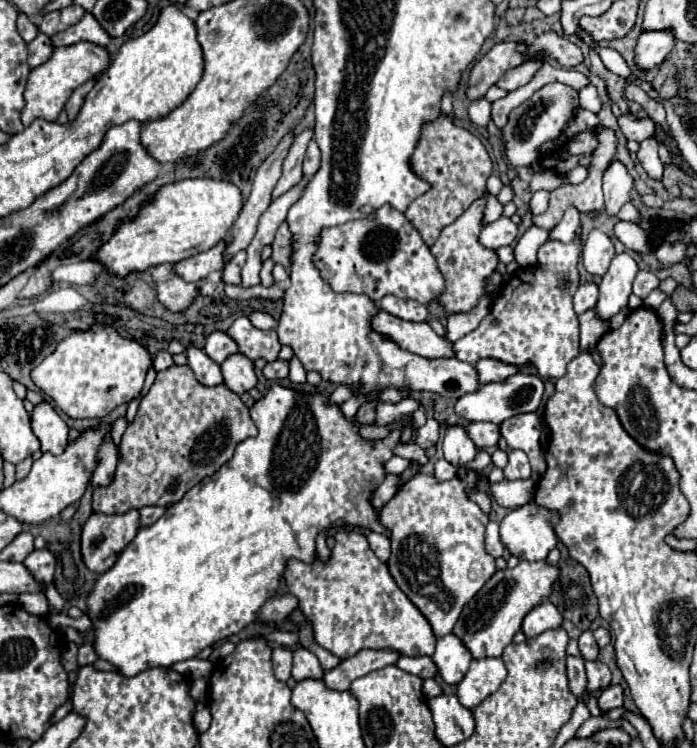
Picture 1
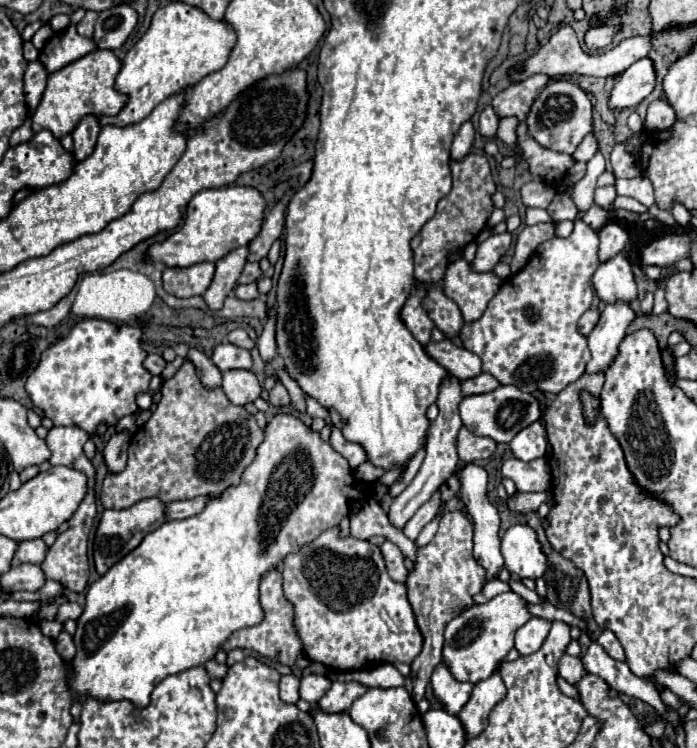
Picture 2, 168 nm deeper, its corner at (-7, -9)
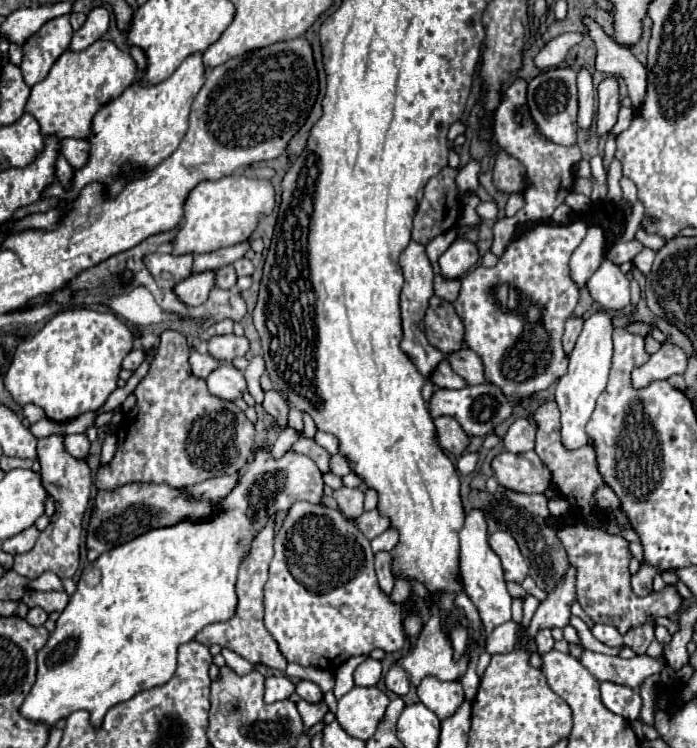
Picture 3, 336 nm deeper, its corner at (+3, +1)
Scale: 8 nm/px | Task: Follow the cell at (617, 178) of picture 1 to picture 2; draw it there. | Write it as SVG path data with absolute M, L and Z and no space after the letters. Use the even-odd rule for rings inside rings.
M608 222L598 234L600 234L600 248L598 248L600 262L606 262L606 260L618 256L628 242L628 234L616 222Z

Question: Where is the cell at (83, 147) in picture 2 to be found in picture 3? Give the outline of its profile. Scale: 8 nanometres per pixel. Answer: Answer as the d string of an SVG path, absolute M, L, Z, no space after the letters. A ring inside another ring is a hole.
M64 138L62 140L62 154L66 156L72 168L80 168L86 164L88 150L90 150L88 140L82 140L82 138Z

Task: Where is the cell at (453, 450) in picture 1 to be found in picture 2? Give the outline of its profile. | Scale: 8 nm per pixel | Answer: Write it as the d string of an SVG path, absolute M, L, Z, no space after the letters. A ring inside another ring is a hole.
M468 464L462 472L460 472L460 496L468 508L468 514L472 518L472 526L474 526L474 558L476 562L486 570L486 580L484 582L490 582L490 580L496 580L500 570L504 568L504 558L500 554L500 536L498 536L498 530L500 530L500 516L498 516L498 510L488 502L486 498L486 484L488 484L488 474L482 466L474 466L474 464Z

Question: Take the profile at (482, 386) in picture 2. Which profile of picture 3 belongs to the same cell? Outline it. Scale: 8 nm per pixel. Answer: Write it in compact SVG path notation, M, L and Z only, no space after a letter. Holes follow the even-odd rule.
M442 360L438 364L438 368L434 370L434 374L430 376L430 380L438 386L438 388L464 388L468 382L460 376L454 374L454 370L450 368L450 364L446 360Z

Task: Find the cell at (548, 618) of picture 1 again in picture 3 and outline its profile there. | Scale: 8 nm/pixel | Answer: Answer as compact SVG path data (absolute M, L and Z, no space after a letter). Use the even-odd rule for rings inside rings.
M514 620L504 622L502 626L494 628L494 632L486 638L484 650L488 654L506 654L512 652L516 646L516 636L522 630L522 624L516 624Z

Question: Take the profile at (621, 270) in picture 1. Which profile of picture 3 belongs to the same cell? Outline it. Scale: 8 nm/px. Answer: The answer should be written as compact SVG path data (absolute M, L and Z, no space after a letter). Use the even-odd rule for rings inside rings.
M598 310L584 320L582 334L576 340L576 346L570 354L570 364L566 376L558 380L556 386L556 404L562 412L562 442L566 448L574 450L588 442L586 422L592 416L596 398L602 394L608 382L608 372L612 366L612 316L606 310Z

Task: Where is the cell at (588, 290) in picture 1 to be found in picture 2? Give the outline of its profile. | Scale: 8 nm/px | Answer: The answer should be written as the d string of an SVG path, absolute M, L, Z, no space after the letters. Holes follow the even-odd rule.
M588 310L588 312L584 312L582 318L578 320L578 332L580 332L582 336L588 336L588 334L594 330L598 318L600 318L598 310Z

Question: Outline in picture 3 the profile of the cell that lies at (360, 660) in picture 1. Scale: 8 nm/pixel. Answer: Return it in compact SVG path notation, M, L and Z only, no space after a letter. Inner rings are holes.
M300 700L296 704L300 716L302 716L302 722L304 722L304 730L308 730L310 726L314 726L318 720L324 718L324 714L328 712L328 706L322 702L306 702L306 700Z

